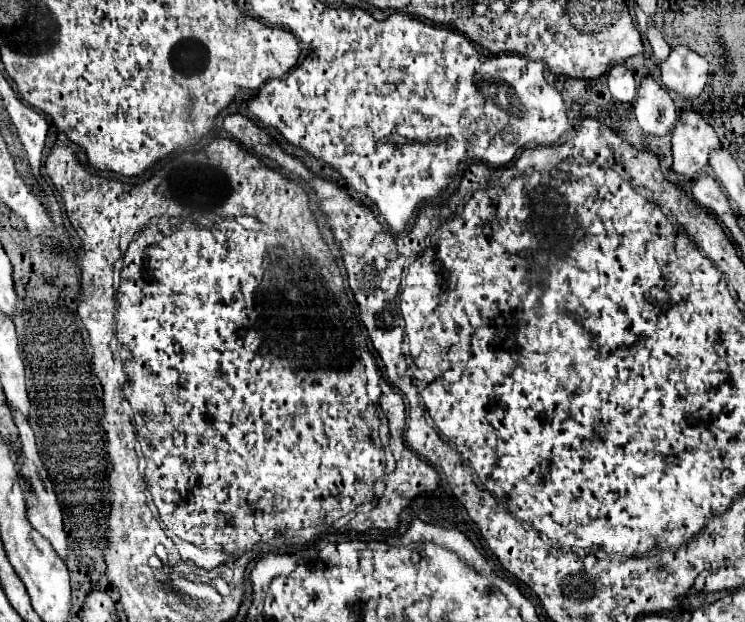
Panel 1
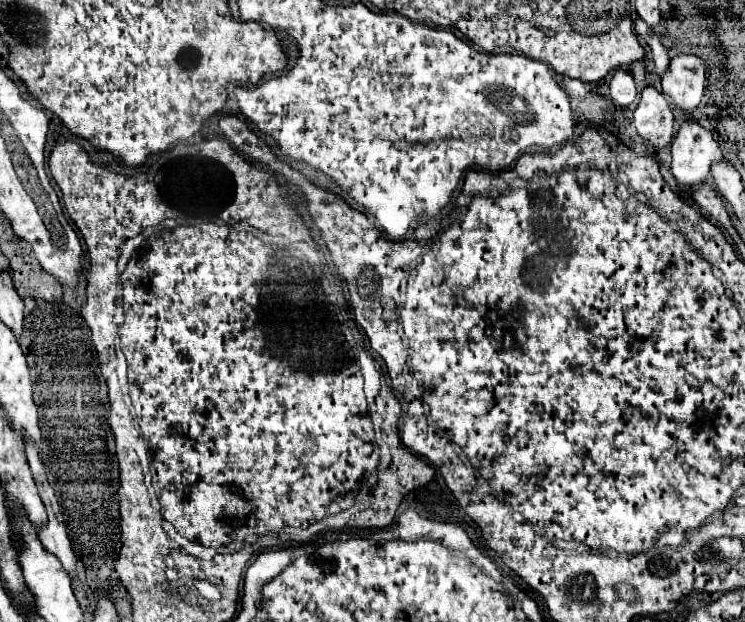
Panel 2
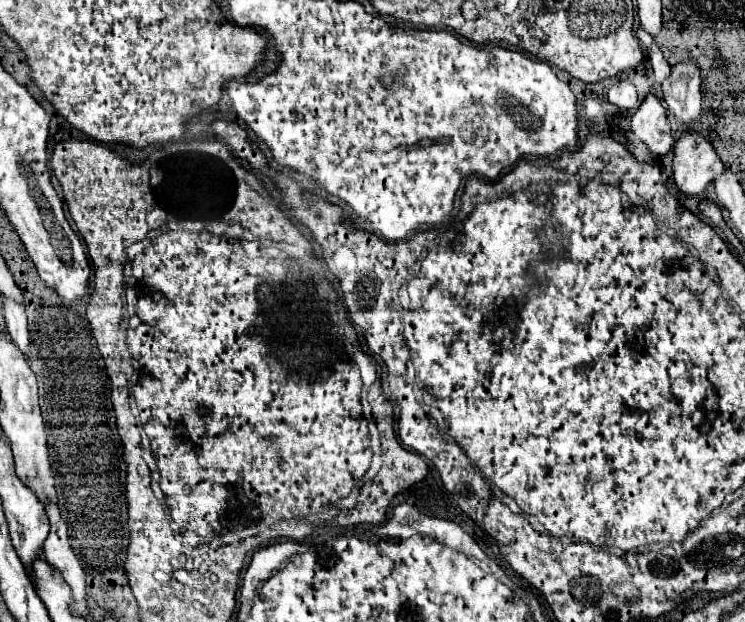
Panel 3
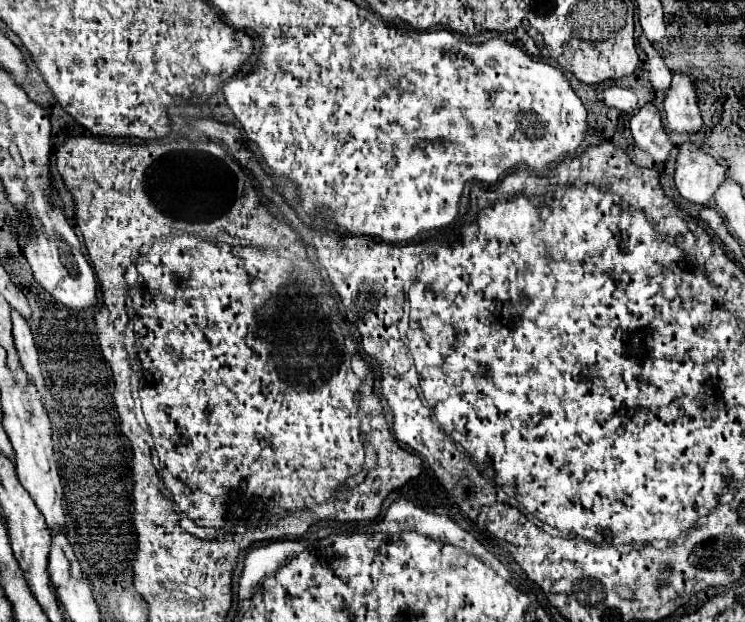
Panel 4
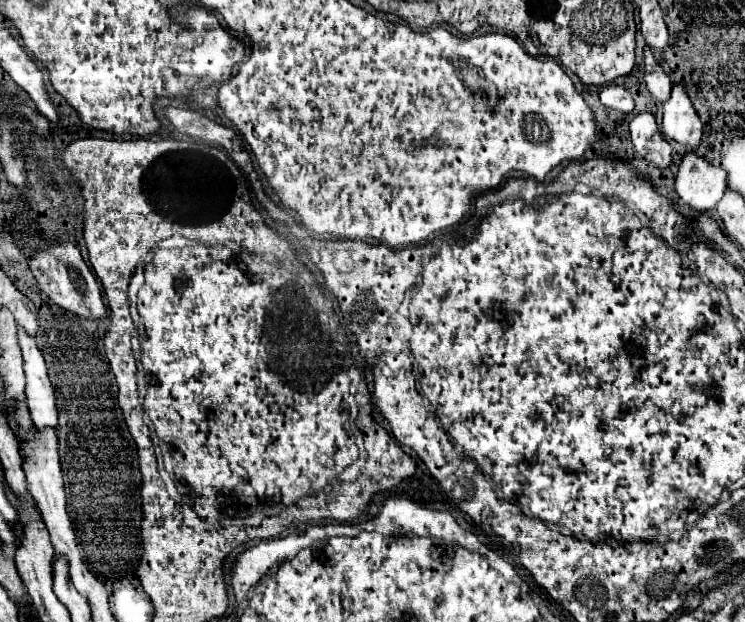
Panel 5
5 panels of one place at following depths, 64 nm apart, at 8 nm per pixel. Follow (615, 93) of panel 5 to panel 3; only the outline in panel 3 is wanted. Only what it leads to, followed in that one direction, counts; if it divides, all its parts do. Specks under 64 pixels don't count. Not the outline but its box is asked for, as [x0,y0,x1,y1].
[608,80,638,110]

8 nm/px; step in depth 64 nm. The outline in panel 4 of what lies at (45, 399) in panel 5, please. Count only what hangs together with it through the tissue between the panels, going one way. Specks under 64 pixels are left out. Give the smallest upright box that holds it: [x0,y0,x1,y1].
[10,310,44,396]

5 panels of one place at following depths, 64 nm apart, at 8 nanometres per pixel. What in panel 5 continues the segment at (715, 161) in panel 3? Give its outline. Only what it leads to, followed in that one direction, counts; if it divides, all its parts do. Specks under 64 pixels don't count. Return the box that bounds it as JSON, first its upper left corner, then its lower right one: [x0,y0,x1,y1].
[676,152,728,212]

